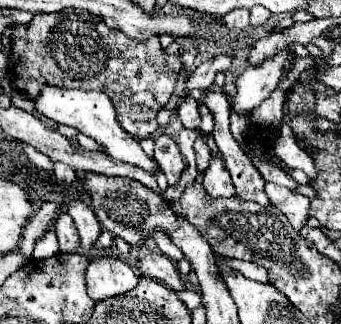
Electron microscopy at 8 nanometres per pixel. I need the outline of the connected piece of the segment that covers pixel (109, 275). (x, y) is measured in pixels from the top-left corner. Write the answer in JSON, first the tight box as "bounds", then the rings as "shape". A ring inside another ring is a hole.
{"bounds":[86,256,140,302],"shape":[[[110,256],[94,258],[86,268],[88,294],[94,302],[100,302],[136,288],[138,278],[140,276],[136,276],[132,266]]]}

